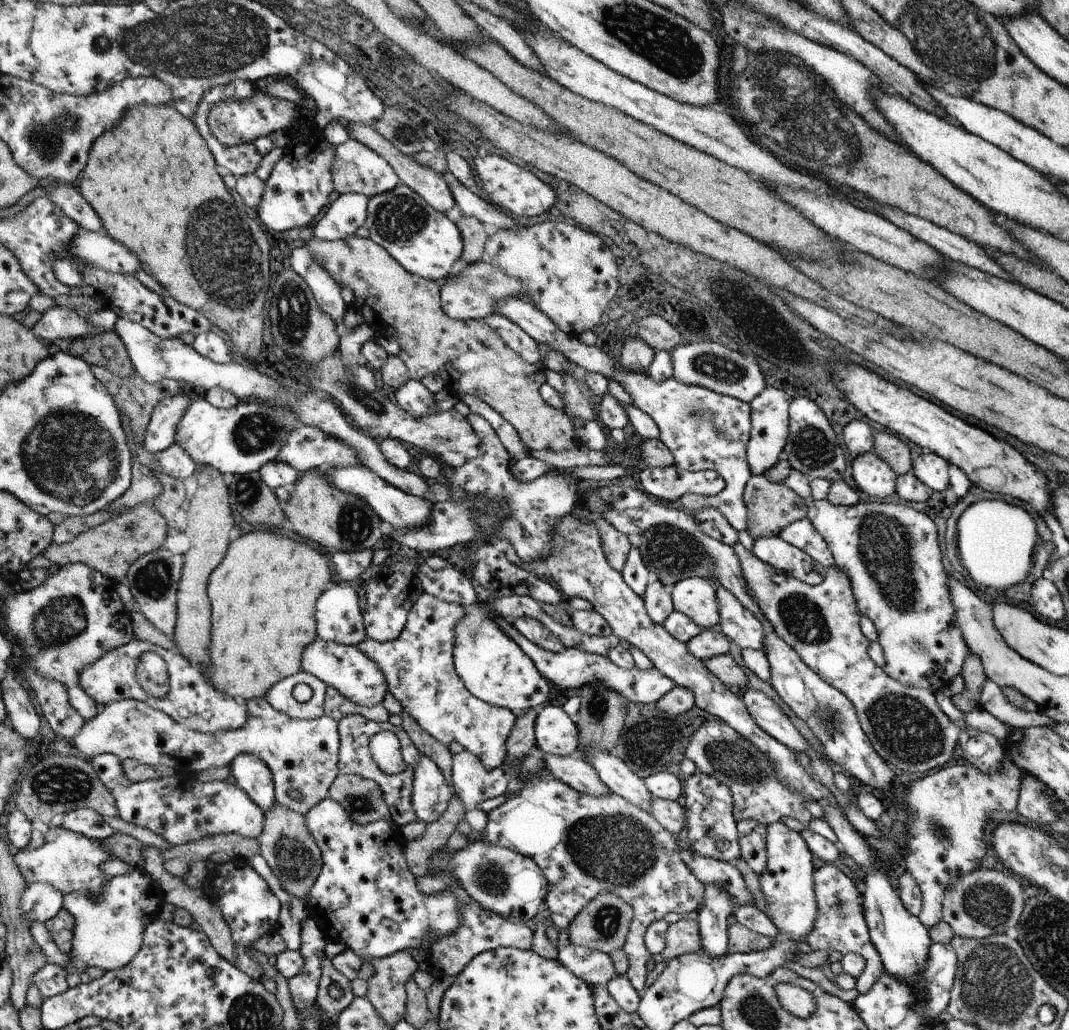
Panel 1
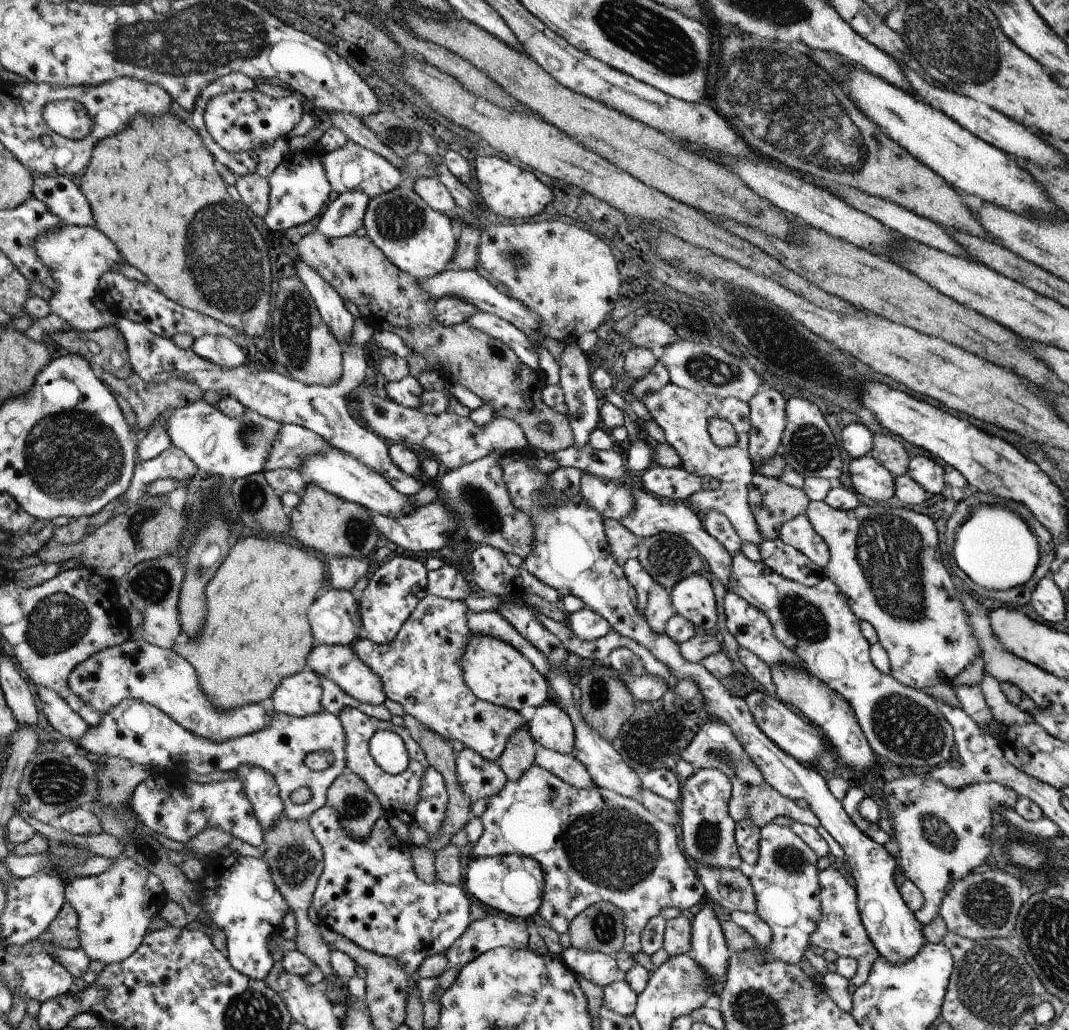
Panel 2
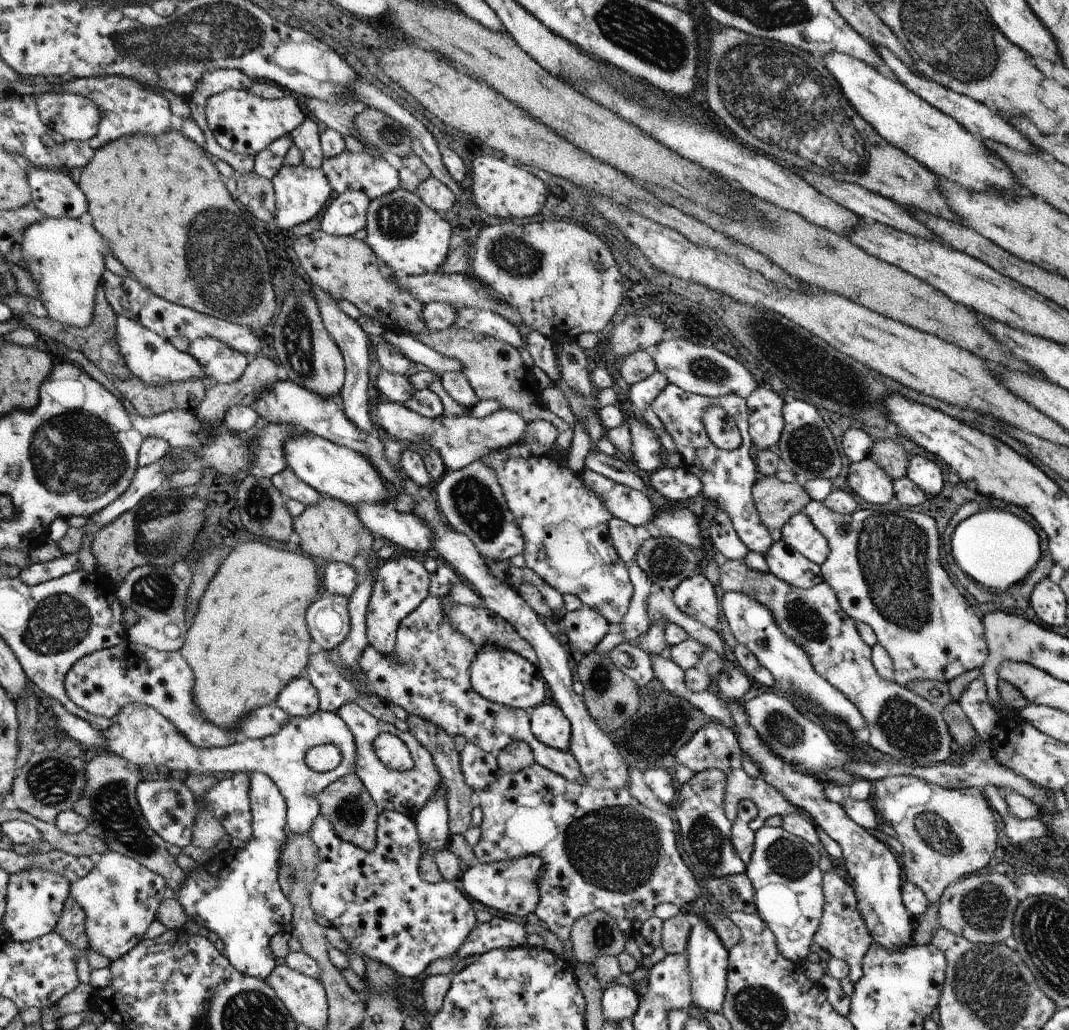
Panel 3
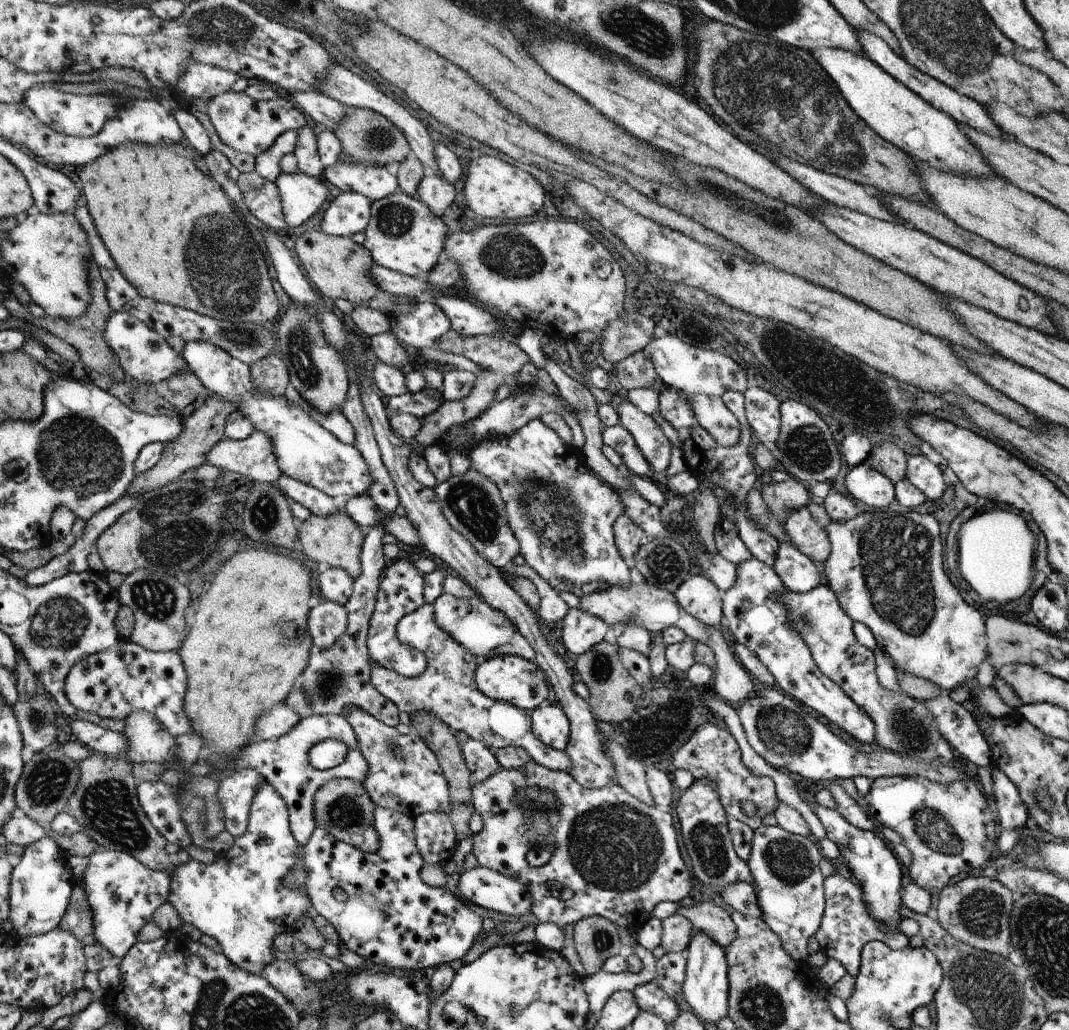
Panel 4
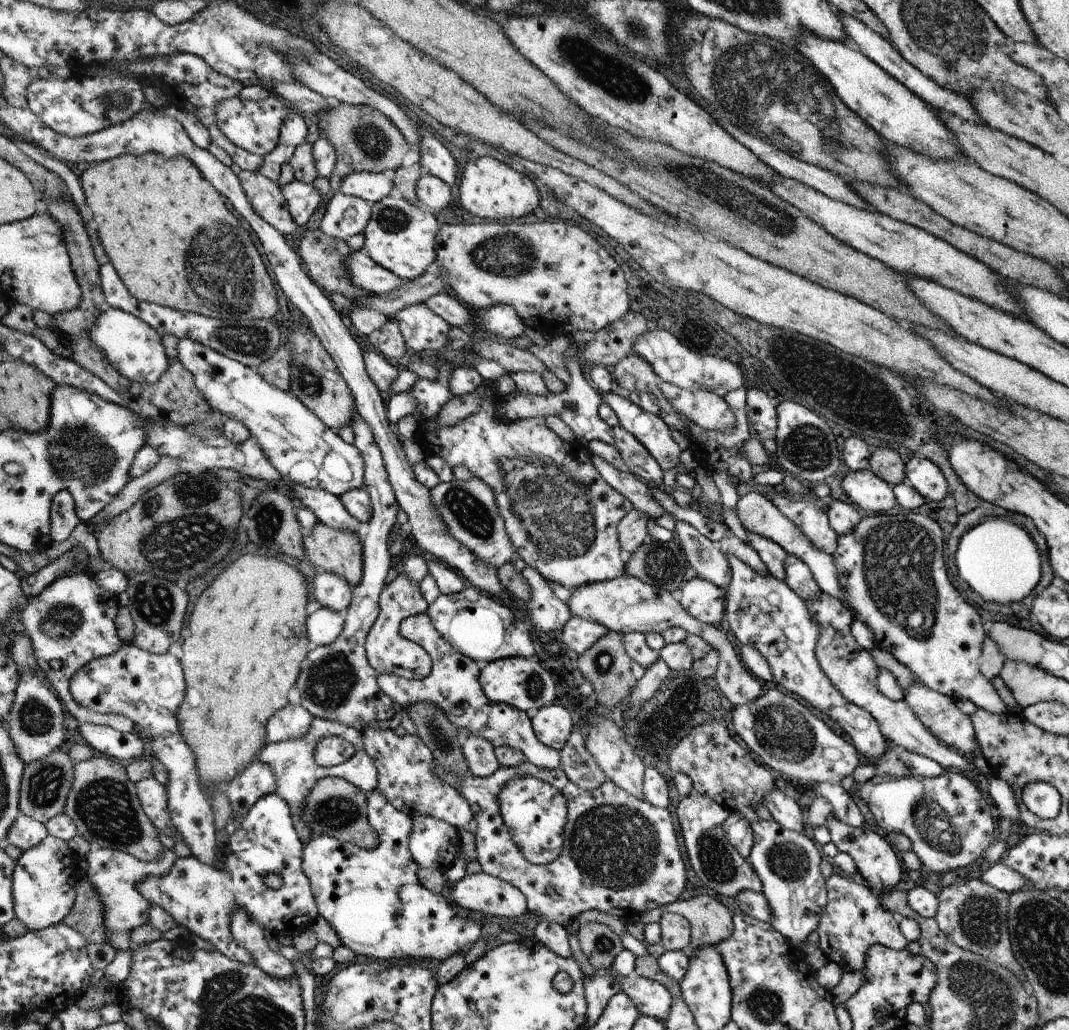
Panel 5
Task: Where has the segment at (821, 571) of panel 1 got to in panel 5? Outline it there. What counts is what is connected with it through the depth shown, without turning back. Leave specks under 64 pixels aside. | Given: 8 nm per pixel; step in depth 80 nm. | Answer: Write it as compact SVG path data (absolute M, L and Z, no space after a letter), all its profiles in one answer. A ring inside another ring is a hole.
M787 553L785 583L804 600L813 599L821 593L811 568L801 558Z

